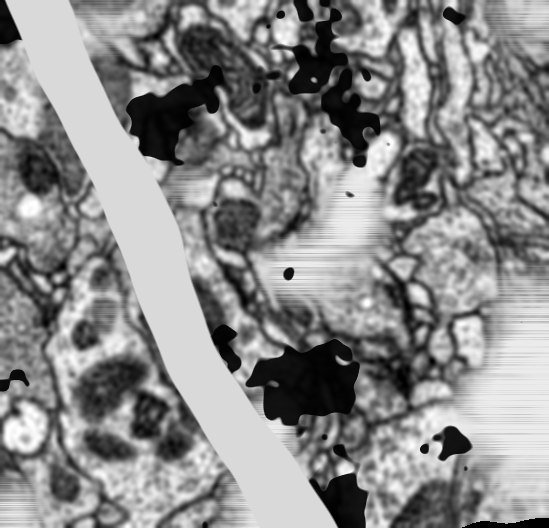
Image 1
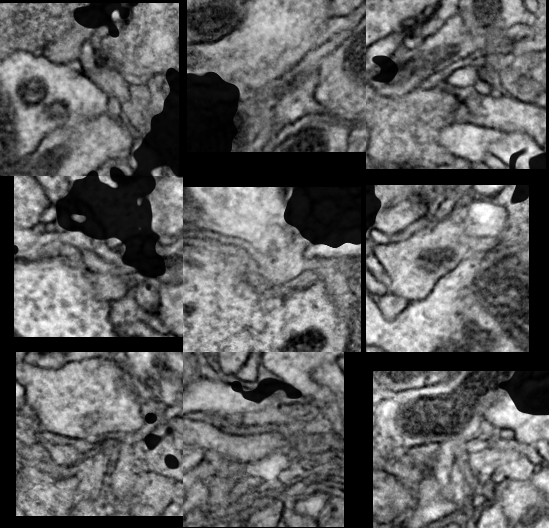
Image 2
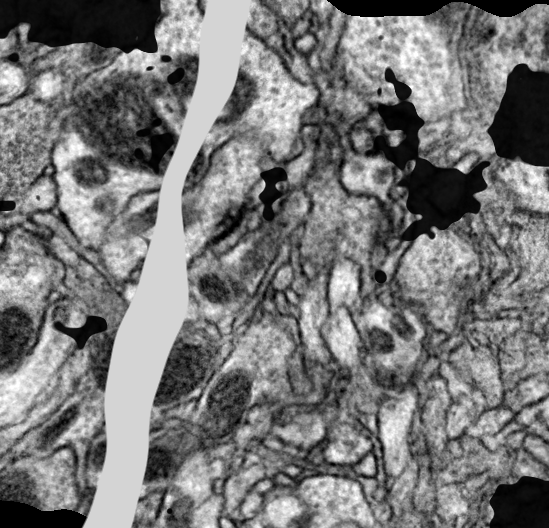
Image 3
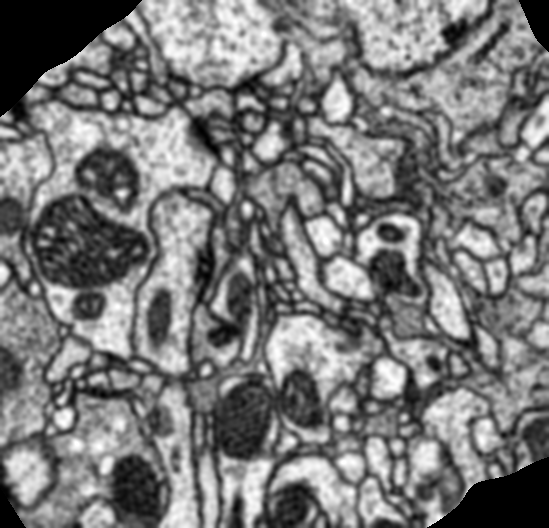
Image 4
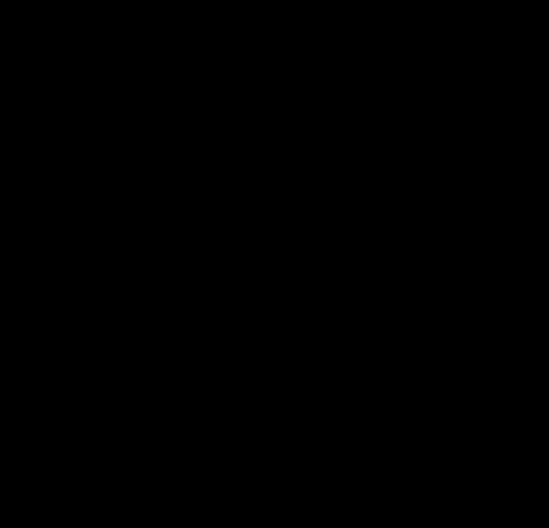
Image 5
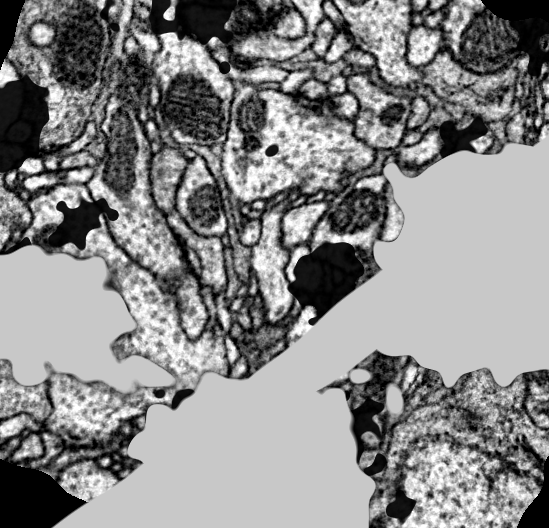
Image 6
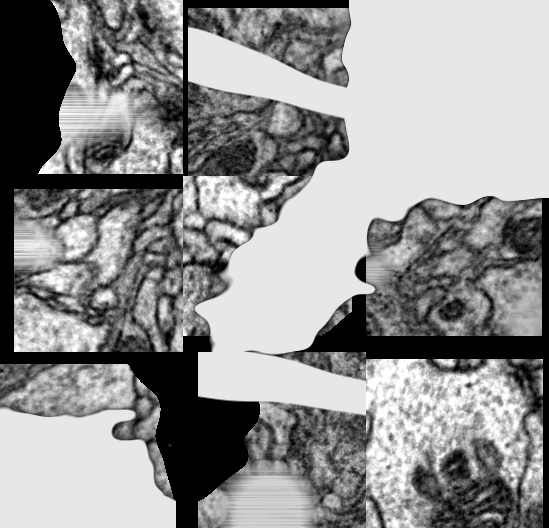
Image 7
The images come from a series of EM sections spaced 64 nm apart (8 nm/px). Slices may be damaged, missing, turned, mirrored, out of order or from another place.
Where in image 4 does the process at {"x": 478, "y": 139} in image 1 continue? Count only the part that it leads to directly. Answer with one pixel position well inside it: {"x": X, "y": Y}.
{"x": 496, "y": 270}

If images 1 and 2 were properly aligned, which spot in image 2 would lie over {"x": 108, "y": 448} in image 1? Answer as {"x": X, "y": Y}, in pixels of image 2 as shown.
{"x": 457, "y": 305}

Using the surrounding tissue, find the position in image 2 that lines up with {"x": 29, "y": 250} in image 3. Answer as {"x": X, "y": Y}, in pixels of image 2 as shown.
{"x": 120, "y": 46}

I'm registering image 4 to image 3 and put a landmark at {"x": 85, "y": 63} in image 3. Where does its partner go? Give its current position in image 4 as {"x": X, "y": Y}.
{"x": 16, "y": 227}

